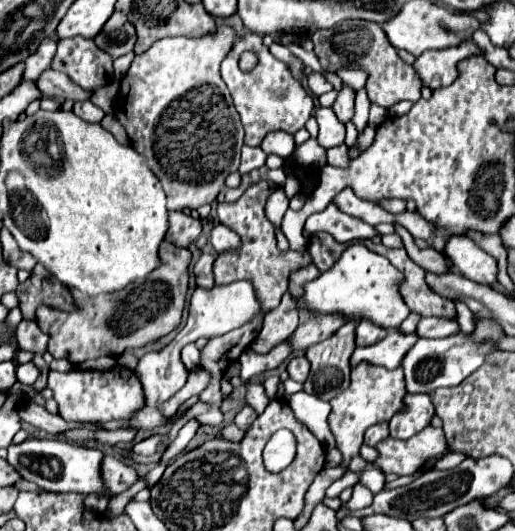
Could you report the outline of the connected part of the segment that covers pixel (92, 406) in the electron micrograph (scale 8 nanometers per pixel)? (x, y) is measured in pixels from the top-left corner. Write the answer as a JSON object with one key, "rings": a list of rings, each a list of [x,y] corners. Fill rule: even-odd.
{"rings":[[[115,365],[107,373],[99,371],[69,371],[49,373],[49,389],[59,403],[59,415],[65,421],[87,423],[87,421],[111,421],[111,419],[129,419],[137,409],[143,407],[145,397],[137,375],[121,365]]]}

